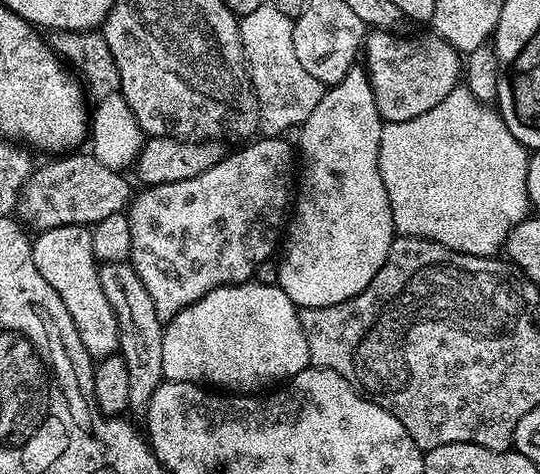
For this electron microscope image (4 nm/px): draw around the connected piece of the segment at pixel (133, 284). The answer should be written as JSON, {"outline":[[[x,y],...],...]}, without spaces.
{"outline":[[[131,261],[100,262],[98,269],[102,292],[106,292],[106,300],[110,300],[120,325],[118,353],[124,359],[126,372],[130,372],[128,405],[133,411],[143,411],[160,383],[165,381],[162,372],[162,319],[154,312],[154,300],[150,300],[150,292],[146,292],[146,286],[142,284],[142,280],[138,280],[138,272],[134,272]]]}

